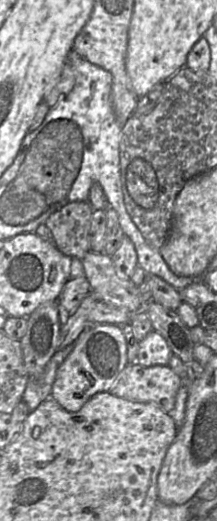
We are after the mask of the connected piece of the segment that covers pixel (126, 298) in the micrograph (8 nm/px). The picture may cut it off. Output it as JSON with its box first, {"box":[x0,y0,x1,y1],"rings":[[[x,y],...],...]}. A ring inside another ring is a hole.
{"box":[81,251,146,313],"rings":[[[89,251],[81,260],[85,277],[89,282],[96,300],[103,300],[114,307],[125,308],[135,313],[144,308],[146,304],[141,301],[139,289],[130,279],[123,279],[118,276],[111,257],[104,253]]]}

